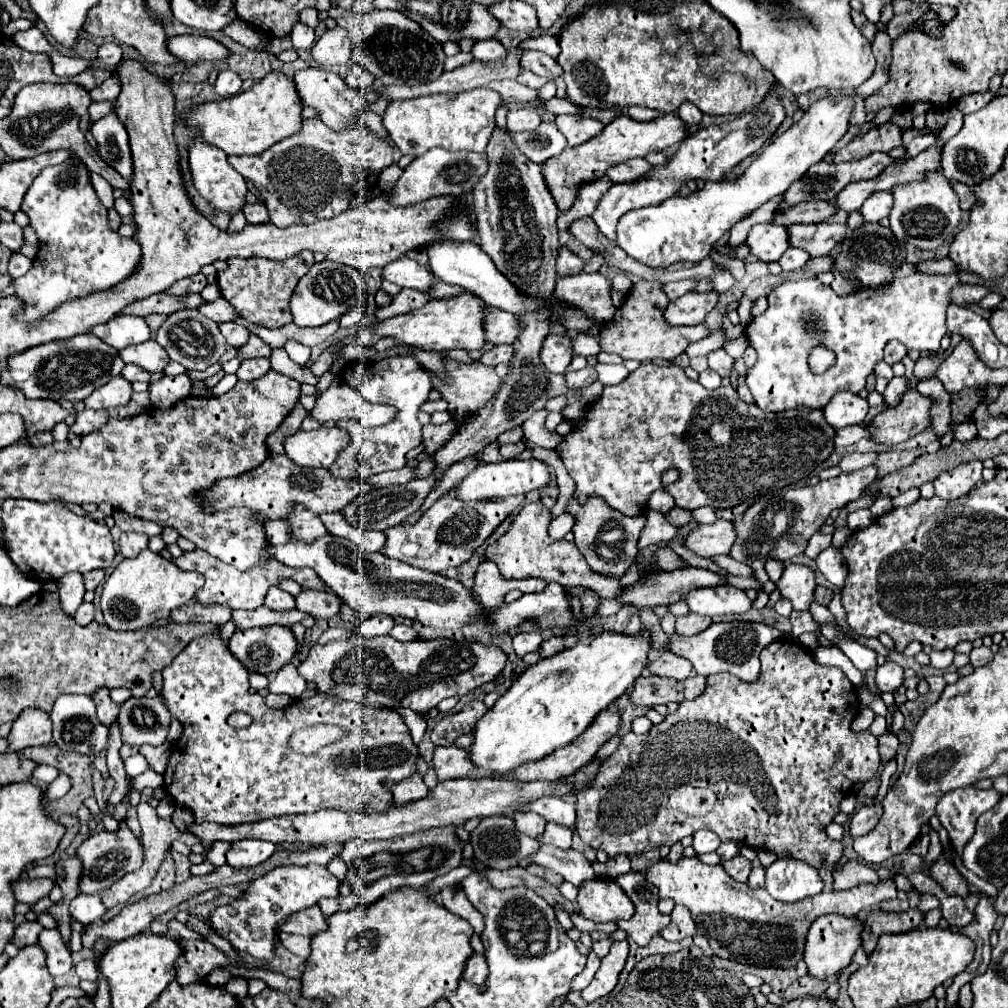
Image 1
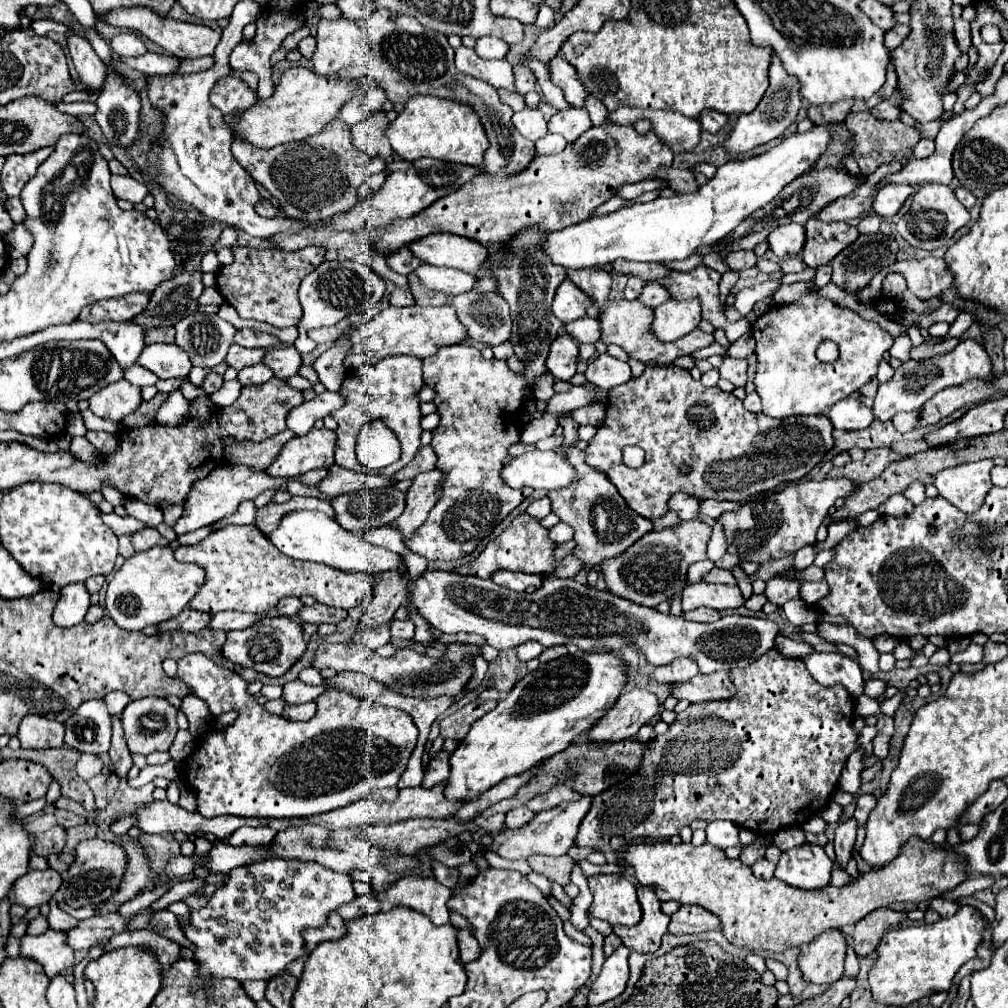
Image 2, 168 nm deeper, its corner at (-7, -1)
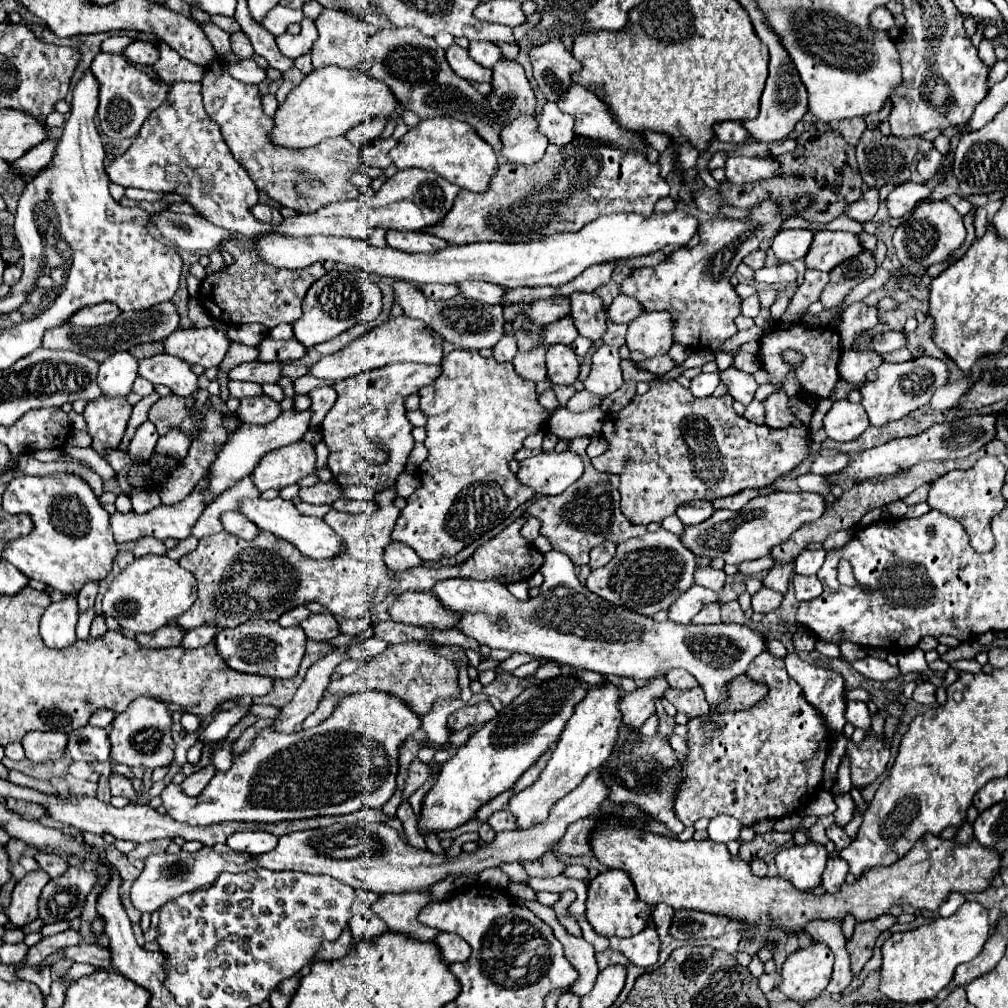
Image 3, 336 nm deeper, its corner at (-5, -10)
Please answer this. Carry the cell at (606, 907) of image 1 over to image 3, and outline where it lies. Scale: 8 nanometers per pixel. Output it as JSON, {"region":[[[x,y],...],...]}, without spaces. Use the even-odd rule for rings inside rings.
{"region":[[[607,870],[603,874],[597,874],[587,888],[587,920],[593,926],[593,930],[605,938],[617,936],[617,938],[629,938],[639,934],[645,926],[647,920],[653,912],[651,904],[645,904],[637,898],[635,886],[631,882],[631,878],[627,876],[627,872],[623,870]]]}

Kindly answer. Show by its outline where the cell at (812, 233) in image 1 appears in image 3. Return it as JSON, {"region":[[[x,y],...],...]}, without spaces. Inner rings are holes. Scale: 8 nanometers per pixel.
{"region":[[[819,230],[819,232],[815,232],[815,238],[805,256],[805,262],[809,268],[821,270],[821,272],[831,272],[843,260],[857,256],[861,250],[863,250],[863,246],[861,246],[857,234]]]}

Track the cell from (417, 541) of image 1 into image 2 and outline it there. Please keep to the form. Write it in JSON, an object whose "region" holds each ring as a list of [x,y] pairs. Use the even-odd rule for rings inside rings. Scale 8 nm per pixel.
{"region":[[[459,343],[455,347],[441,347],[435,355],[423,359],[423,381],[435,389],[435,405],[441,415],[439,427],[433,431],[431,447],[437,455],[437,469],[445,471],[443,493],[437,505],[429,511],[427,521],[405,541],[405,547],[413,553],[423,555],[427,561],[457,561],[465,555],[471,555],[479,541],[487,539],[493,529],[517,507],[523,499],[531,495],[531,489],[511,489],[499,479],[503,459],[507,457],[507,447],[519,441],[519,411],[523,405],[523,375],[513,373],[505,361],[483,359],[479,349]]]}

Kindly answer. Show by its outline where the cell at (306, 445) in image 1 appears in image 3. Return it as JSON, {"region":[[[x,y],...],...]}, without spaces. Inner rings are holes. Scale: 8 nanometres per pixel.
{"region":[[[293,442],[289,446],[283,446],[283,448],[277,448],[273,452],[269,452],[253,470],[253,484],[259,492],[265,492],[269,488],[275,488],[275,490],[281,490],[289,484],[295,484],[299,482],[301,478],[305,478],[307,474],[311,474],[315,470],[315,450],[309,442]]]}

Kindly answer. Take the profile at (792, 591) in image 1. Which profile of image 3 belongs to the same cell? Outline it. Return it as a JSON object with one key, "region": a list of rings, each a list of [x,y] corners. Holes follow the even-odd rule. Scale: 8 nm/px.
{"region":[[[761,588],[757,594],[751,596],[751,608],[753,612],[761,612],[767,614],[771,610],[775,610],[783,600],[783,594],[779,592],[771,592],[769,588]]]}

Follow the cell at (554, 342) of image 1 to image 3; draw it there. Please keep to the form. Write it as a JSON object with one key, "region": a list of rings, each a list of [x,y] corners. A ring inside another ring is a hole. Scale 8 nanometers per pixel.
{"region":[[[553,346],[547,350],[547,378],[553,384],[573,384],[579,376],[581,364],[569,346]]]}

